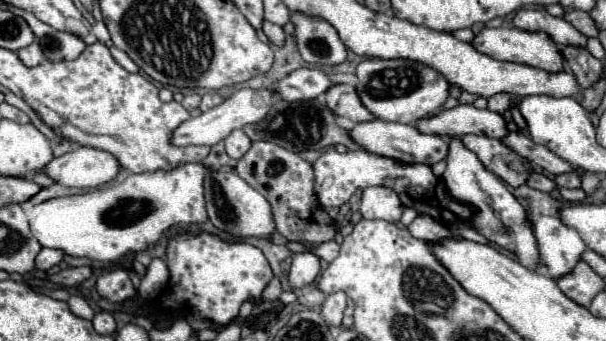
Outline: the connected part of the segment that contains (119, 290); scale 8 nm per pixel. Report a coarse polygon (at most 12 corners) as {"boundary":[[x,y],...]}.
{"boundary":[[110,270],[96,280],[96,290],[110,302],[138,294],[126,270]]}

